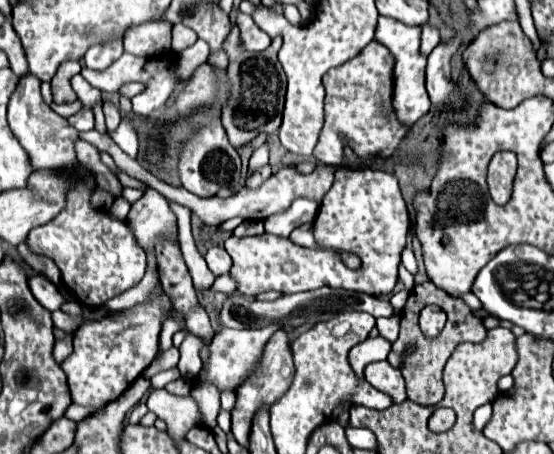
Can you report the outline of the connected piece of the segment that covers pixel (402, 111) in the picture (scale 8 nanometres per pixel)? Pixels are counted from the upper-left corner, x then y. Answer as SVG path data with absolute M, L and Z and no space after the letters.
M380 16L378 18L378 28L376 28L376 40L384 44L392 56L396 58L396 68L394 68L394 108L396 114L402 122L414 124L420 116L424 116L430 110L430 98L426 92L425 70L426 56L420 54L420 28L418 26L406 26L398 20Z

